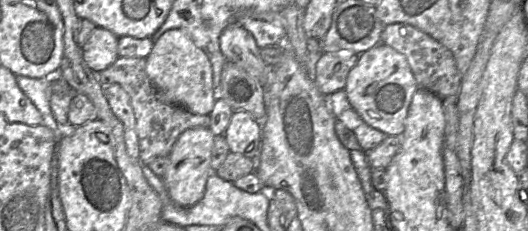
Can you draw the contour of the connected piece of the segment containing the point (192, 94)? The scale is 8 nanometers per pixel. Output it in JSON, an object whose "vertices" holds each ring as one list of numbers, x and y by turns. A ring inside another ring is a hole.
{"vertices":[[171,29,154,42,146,58,146,73,159,98,197,115,209,115,218,92,213,85,212,65,206,53,183,30]]}

